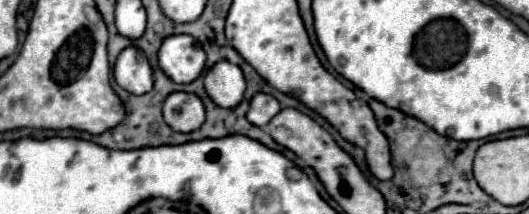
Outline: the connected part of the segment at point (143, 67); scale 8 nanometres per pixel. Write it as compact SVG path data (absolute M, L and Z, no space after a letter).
M128 46L118 54L114 64L116 82L130 94L146 94L152 90L152 68L146 54L138 46Z

